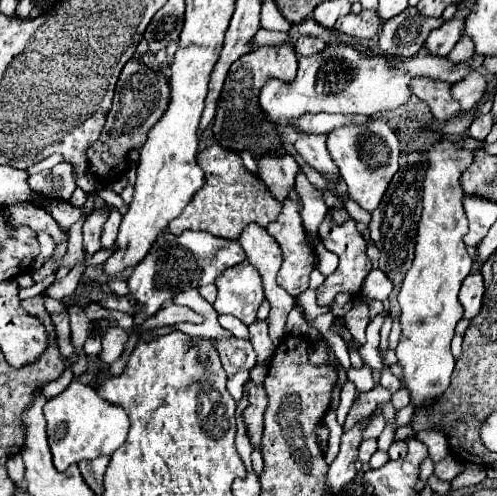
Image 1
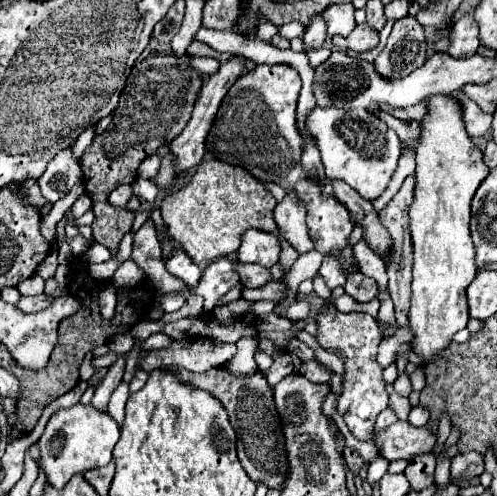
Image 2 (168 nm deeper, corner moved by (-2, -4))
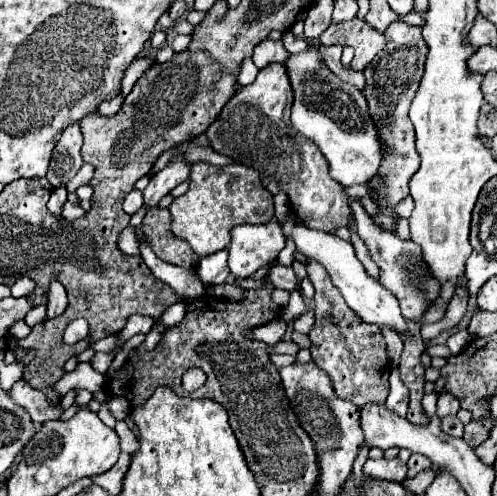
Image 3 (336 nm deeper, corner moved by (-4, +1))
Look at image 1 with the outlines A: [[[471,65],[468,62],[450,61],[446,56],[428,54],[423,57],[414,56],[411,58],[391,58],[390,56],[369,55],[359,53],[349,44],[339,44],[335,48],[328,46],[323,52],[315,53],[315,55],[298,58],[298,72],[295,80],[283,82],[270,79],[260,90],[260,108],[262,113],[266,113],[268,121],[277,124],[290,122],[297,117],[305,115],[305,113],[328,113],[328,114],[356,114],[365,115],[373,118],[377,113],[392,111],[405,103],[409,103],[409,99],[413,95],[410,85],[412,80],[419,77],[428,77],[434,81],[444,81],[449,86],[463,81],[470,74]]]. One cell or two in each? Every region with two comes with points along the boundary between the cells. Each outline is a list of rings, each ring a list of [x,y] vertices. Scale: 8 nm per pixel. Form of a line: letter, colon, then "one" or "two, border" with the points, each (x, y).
A: one

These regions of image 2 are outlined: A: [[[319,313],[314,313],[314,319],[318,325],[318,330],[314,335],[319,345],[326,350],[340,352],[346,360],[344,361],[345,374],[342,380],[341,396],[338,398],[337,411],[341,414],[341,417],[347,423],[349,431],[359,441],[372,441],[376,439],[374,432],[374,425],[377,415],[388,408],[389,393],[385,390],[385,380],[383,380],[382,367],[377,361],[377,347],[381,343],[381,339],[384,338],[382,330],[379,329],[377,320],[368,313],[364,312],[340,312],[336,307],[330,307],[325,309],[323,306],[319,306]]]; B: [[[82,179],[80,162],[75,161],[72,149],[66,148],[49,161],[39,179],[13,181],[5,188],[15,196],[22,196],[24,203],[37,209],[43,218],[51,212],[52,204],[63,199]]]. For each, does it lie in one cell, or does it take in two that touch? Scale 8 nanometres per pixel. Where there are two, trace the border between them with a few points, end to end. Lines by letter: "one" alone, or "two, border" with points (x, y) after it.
A: one
B: two, border (37, 180), (42, 196), (52, 203)

